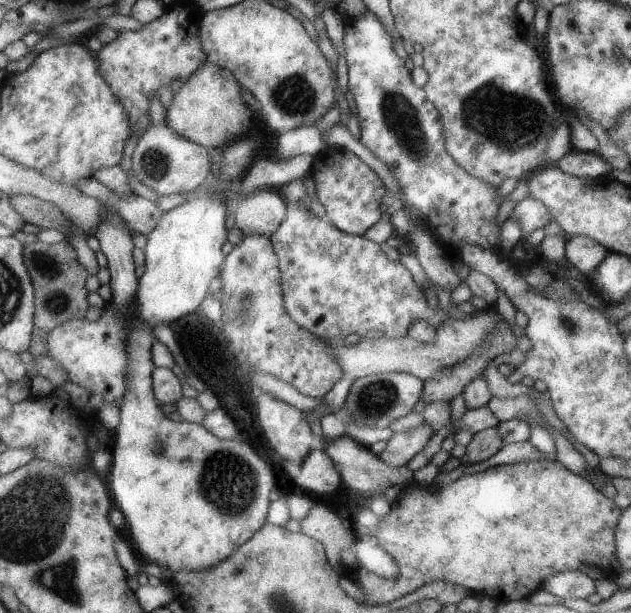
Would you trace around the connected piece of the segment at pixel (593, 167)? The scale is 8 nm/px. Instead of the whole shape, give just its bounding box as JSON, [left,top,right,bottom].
[554,150,613,179]

